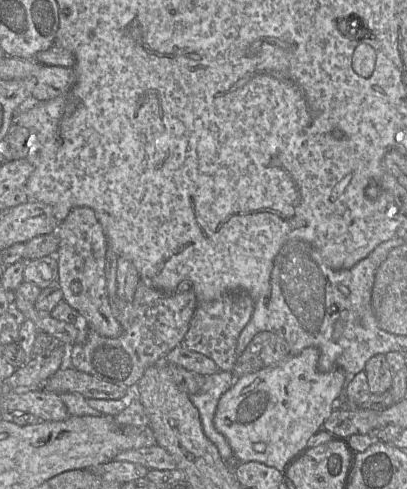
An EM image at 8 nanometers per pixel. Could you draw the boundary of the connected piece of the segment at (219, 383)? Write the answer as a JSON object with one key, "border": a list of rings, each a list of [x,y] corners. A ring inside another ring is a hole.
{"border":[[[219,371],[205,377],[202,389],[189,398],[199,411],[204,434],[216,446],[223,461],[227,462],[233,458],[233,451],[225,436],[215,428],[214,416],[221,396],[235,382],[234,374],[231,371]]]}

